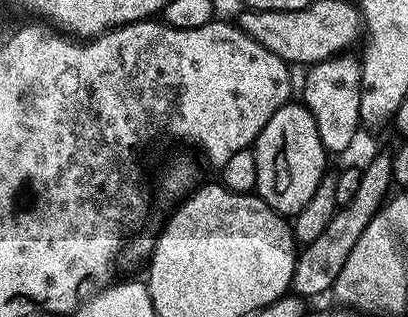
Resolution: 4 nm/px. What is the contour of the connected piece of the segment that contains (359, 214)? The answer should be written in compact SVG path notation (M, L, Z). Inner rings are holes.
M379 152L372 161L368 162L362 169L362 181L358 184L357 194L350 203L337 209L334 219L327 225L318 239L307 243L296 257L294 276L292 277L291 291L300 297L311 300L325 292L331 291L334 280L346 264L346 257L353 251L358 237L362 236L366 224L380 210L383 202L392 188L392 154Z

